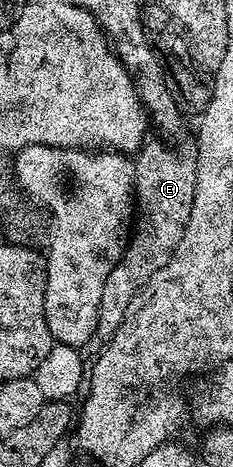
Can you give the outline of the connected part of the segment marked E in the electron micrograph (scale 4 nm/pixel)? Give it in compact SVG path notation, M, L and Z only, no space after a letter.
M145 146L135 153L132 165L134 231L114 270L110 270L106 286L102 286L96 336L104 342L111 340L118 326L122 326L128 308L146 282L150 282L150 278L154 278L166 262L170 262L178 242L182 242L182 234L186 230L186 222L190 222L190 210L194 206L196 165L193 157L183 156L180 152L167 152L164 148L150 148Z

